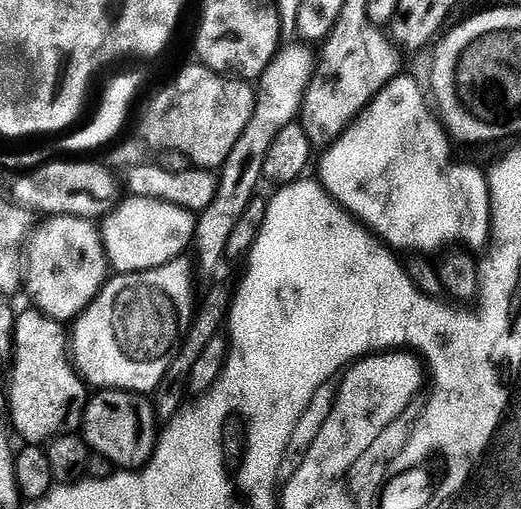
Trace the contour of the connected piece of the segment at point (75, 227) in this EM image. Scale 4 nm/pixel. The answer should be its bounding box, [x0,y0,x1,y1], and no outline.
[25,216,109,322]

